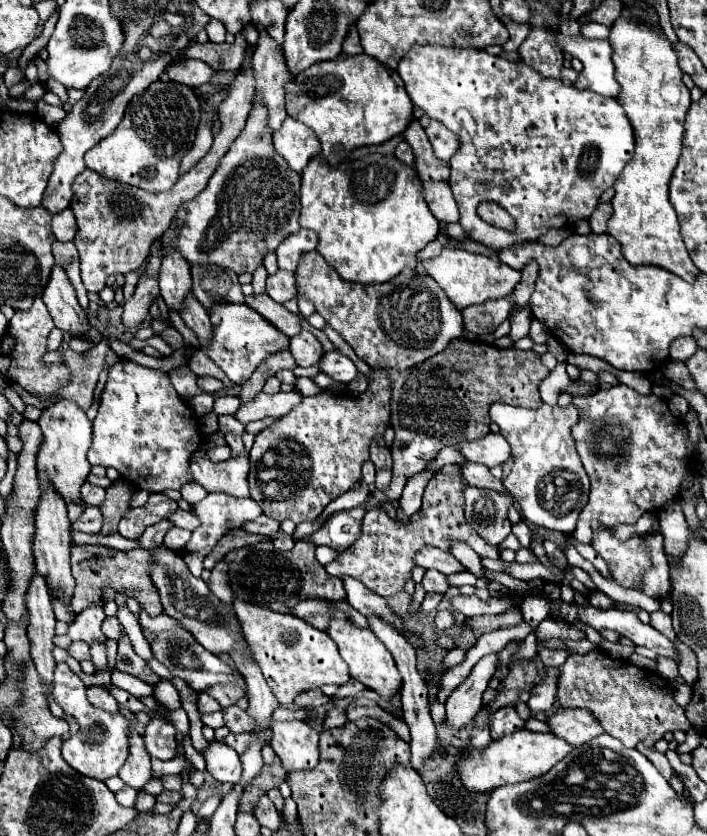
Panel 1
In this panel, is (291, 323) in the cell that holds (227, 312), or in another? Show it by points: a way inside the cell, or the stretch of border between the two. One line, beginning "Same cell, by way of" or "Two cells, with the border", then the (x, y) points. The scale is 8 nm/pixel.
Two cells, with the border (245, 303), (254, 311), (260, 313), (279, 332), (284, 333), (289, 338)

